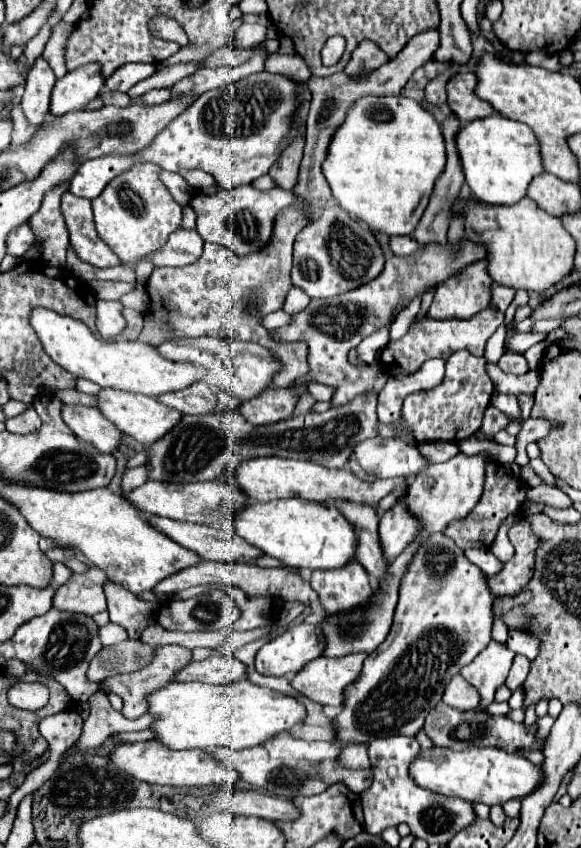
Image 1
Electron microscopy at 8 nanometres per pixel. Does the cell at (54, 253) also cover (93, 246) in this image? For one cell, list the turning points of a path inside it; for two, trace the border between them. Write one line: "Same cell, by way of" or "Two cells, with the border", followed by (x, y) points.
Two cells, with the border (68, 191), (66, 191), (62, 195), (60, 207), (62, 210), (63, 218), (65, 219), (65, 224), (69, 229), (70, 245)

